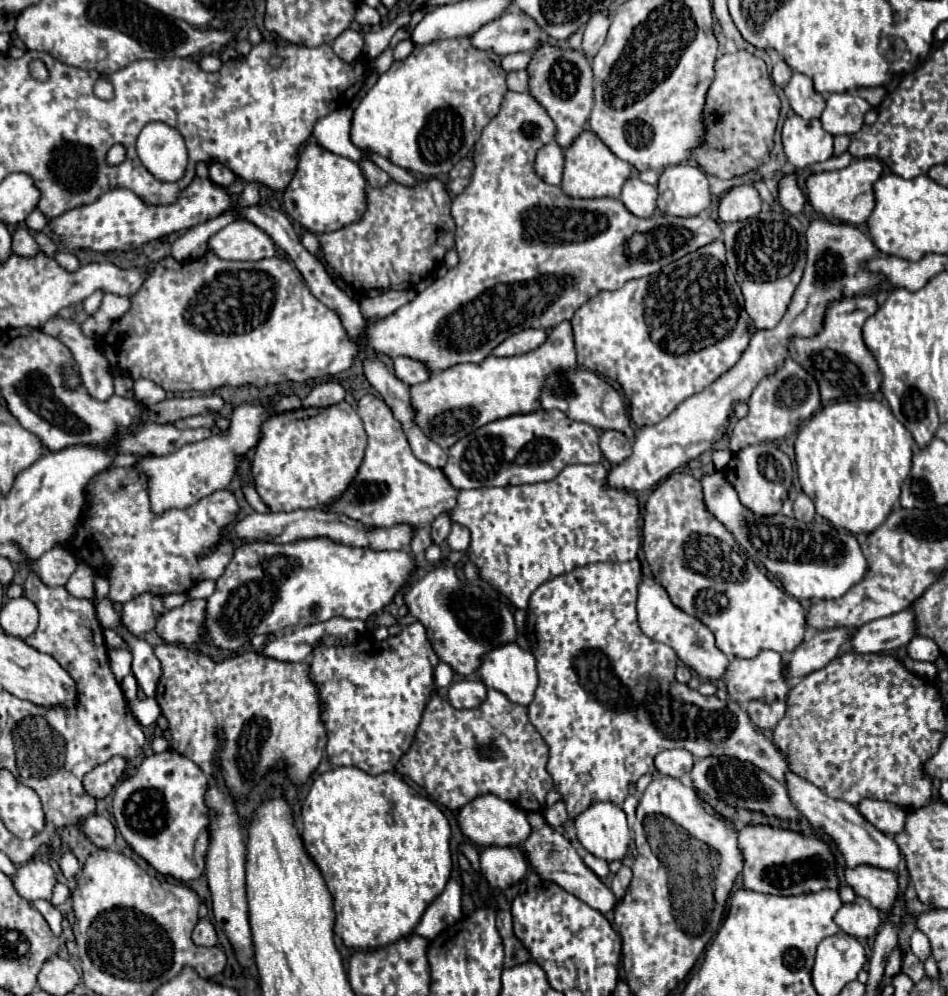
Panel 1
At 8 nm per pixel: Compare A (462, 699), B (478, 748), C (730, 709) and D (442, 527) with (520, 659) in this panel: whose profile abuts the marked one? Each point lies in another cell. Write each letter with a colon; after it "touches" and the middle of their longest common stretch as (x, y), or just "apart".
A: touches (482, 681)
B: touches (507, 697)
C: touches (537, 676)
D: apart

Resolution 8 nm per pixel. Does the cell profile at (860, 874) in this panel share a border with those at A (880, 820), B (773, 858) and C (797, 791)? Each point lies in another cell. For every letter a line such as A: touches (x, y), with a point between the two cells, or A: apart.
A: apart
B: touches (848, 885)
C: touches (869, 865)

